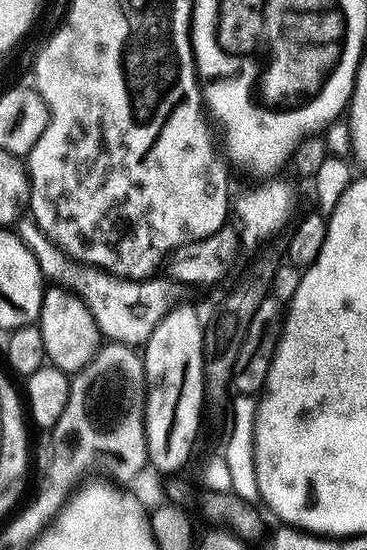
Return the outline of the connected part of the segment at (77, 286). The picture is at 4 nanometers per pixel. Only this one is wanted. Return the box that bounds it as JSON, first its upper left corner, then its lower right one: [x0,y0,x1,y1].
[19,221,182,347]

